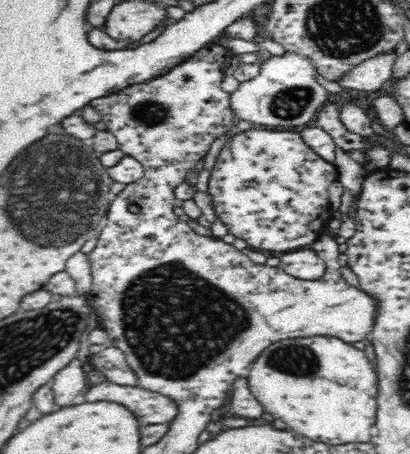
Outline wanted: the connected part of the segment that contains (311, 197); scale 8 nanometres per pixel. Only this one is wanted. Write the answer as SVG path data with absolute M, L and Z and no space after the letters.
M253 126L227 140L215 168L210 172L208 192L213 196L214 209L229 233L246 240L248 247L285 253L313 244L329 226L334 211L330 207L327 190L337 180L338 172L334 164L327 163L319 154L315 154L299 133Z

